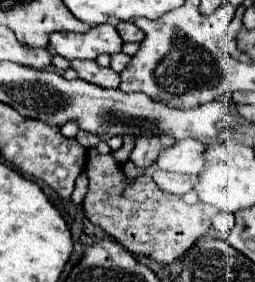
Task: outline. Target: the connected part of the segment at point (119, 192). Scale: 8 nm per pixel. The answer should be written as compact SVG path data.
M89 153L87 161L89 191L83 201L85 217L115 237L133 255L149 257L157 263L171 263L179 259L199 237L211 229L211 217L217 213L207 203L187 205L179 195L161 191L149 173L127 181L123 169L111 155Z

